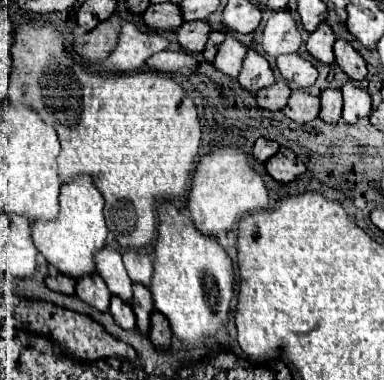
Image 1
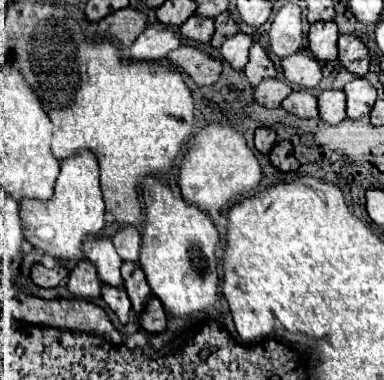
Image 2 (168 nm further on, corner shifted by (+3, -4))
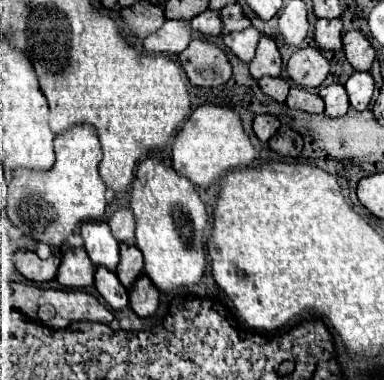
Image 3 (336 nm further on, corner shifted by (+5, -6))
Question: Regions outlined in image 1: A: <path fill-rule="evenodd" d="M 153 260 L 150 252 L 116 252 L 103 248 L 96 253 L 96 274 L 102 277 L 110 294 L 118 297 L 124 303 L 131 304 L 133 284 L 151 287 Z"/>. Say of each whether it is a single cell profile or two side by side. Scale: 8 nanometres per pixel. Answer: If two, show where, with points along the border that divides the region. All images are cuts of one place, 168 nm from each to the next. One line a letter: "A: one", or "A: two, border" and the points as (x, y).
A: two, border (122, 252), (122, 262), (132, 284)

